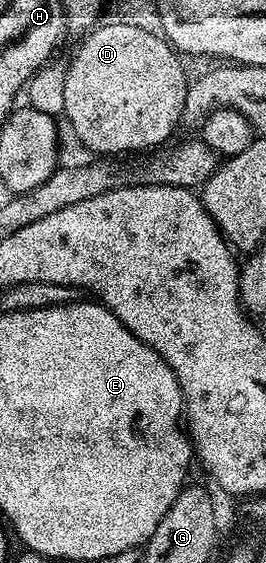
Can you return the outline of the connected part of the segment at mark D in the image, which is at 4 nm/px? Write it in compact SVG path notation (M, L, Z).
M120 21L104 23L94 27L78 42L82 43L78 45L73 60L65 67L64 118L71 129L75 129L79 141L83 141L88 151L101 157L114 157L124 151L148 152L160 148L157 146L176 129L177 122L180 124L185 114L191 79L185 76L182 56L160 34L149 33Z

